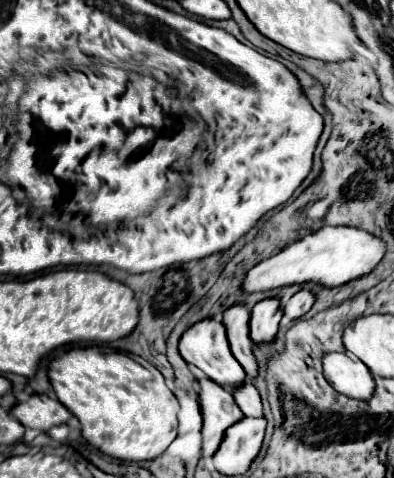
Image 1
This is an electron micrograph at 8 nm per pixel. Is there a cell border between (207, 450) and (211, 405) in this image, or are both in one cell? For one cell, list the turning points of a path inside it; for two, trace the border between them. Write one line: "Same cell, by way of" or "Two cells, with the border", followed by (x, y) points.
Same cell, by way of (213, 428)

